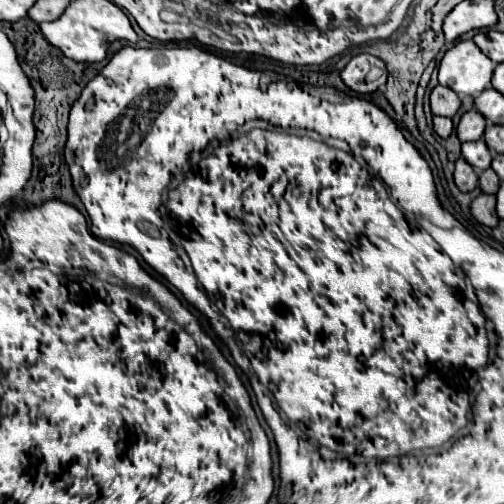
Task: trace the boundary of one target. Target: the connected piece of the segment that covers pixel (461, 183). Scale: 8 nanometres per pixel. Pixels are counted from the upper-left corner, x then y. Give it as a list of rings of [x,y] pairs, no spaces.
[[[464,158],[456,160],[456,166],[454,166],[454,184],[458,186],[460,192],[472,192],[478,186],[478,176],[472,170],[472,166],[468,166],[468,162]]]

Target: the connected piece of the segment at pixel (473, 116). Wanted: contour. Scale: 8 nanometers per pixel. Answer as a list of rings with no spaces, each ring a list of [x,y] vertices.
[[[470,110],[466,112],[458,126],[456,126],[456,134],[458,134],[458,140],[460,142],[474,142],[474,140],[480,140],[482,134],[486,130],[486,120],[482,118],[482,114],[478,114],[476,110]]]

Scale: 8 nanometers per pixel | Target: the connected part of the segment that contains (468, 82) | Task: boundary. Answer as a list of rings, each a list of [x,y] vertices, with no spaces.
[[[472,40],[454,44],[438,66],[438,82],[456,94],[474,96],[490,86],[494,62],[484,56]]]

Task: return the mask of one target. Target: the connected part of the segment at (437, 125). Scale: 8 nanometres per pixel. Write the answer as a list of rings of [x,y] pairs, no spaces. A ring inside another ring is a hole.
[[[434,116],[432,124],[434,124],[434,132],[436,132],[440,138],[448,138],[448,136],[450,136],[450,132],[452,132],[452,120],[450,120],[450,118]]]

